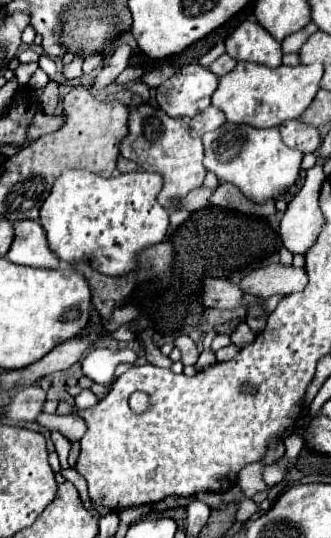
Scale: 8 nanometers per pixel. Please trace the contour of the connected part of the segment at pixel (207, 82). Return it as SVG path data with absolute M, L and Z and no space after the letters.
M190 63L156 89L156 101L170 117L194 117L210 105L216 87L218 77L210 69Z

